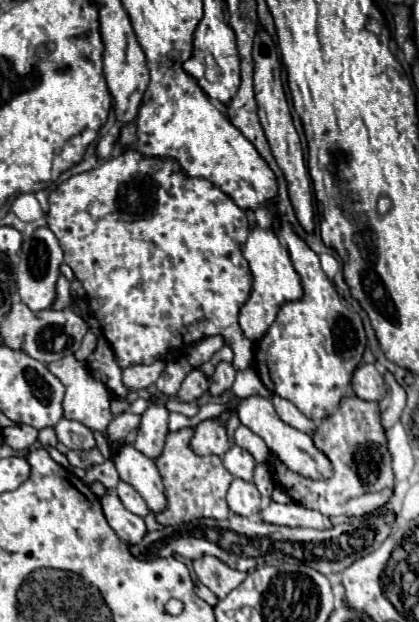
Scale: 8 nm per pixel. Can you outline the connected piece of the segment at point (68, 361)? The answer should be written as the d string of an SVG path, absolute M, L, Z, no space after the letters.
M66 356L62 360L56 360L56 362L50 362L48 364L48 370L66 386L66 396L64 396L64 416L70 418L70 420L76 420L76 422L82 422L84 426L92 428L92 430L98 430L102 434L106 434L106 426L110 424L110 420L114 418L112 412L110 412L110 400L112 400L112 394L108 392L108 388L94 380L86 368L84 362L78 362L74 356Z

